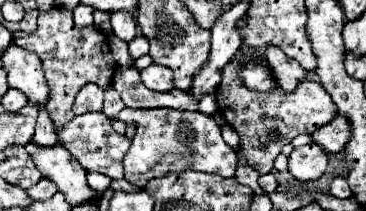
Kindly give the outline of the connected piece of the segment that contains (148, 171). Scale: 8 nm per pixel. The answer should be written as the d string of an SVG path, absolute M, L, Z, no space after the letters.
M122 109L114 119L136 125L132 147L124 157L124 179L138 189L154 177L184 171L218 173L222 177L234 177L238 155L224 143L222 133L214 117L200 111L176 111L176 109Z

